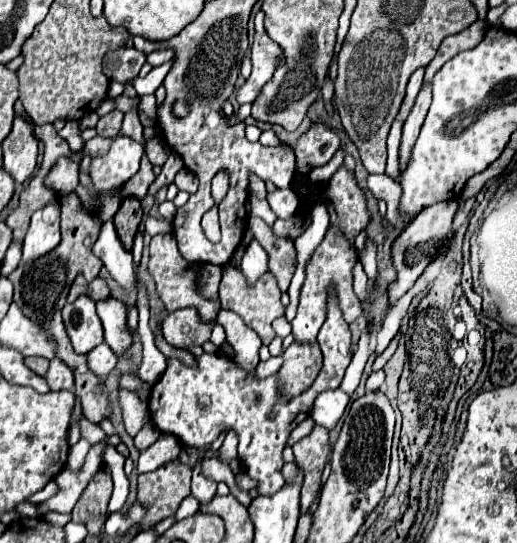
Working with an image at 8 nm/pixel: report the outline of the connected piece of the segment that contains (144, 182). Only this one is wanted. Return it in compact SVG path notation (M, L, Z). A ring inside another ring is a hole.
M144 156L142 158L142 166L140 166L140 172L136 176L132 176L124 188L122 188L122 196L120 200L124 200L126 196L138 196L140 200L147 195L150 184L154 182L154 174L152 174L152 164L148 162L148 158Z

